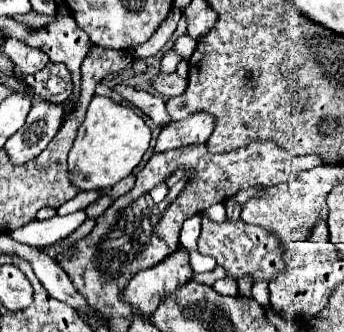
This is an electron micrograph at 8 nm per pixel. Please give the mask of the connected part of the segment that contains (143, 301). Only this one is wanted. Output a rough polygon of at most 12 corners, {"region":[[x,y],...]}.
{"region":[[180,247],[164,263],[136,273],[120,293],[136,315],[190,281]]}

